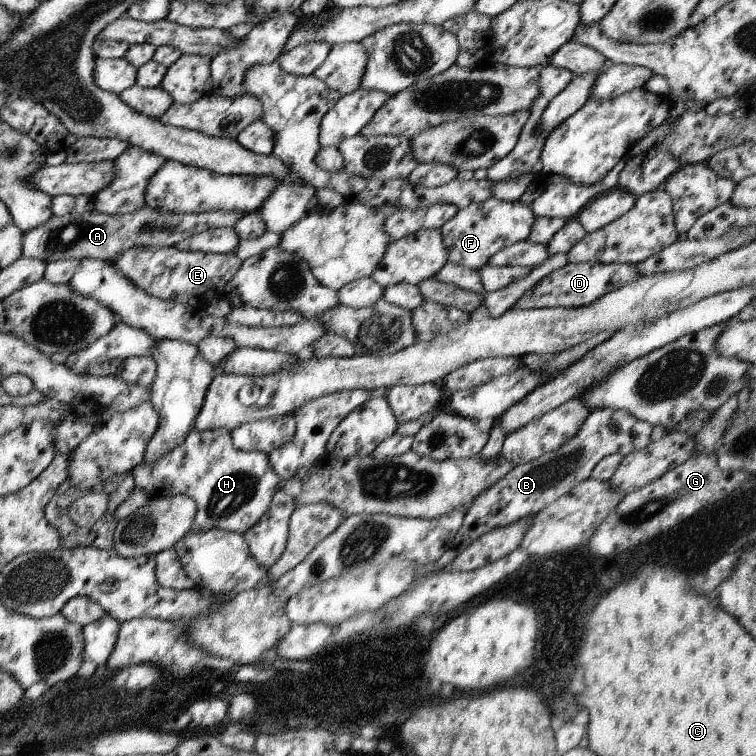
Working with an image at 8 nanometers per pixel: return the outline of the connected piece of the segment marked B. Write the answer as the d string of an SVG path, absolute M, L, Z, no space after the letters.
M595 408L590 410L577 434L569 438L553 452L545 452L539 458L525 464L514 465L503 478L491 484L487 490L475 495L462 518L461 526L452 540L452 548L457 553L465 550L473 540L491 528L507 526L519 518L537 514L545 505L551 504L559 496L567 494L576 484L590 477L593 466L610 454L628 455L630 452L643 450L649 444L651 425L635 418L625 410L613 408Z

